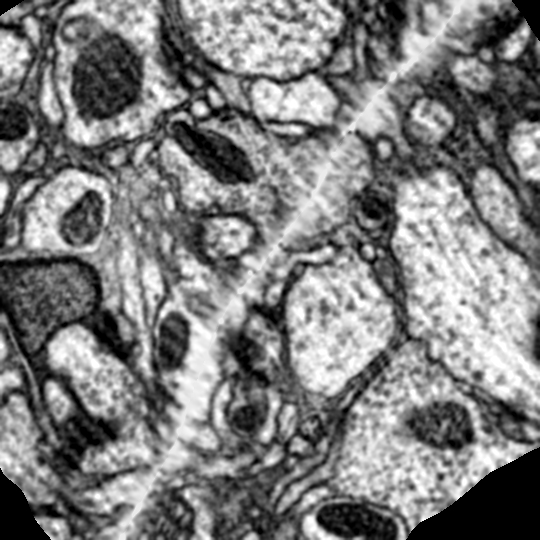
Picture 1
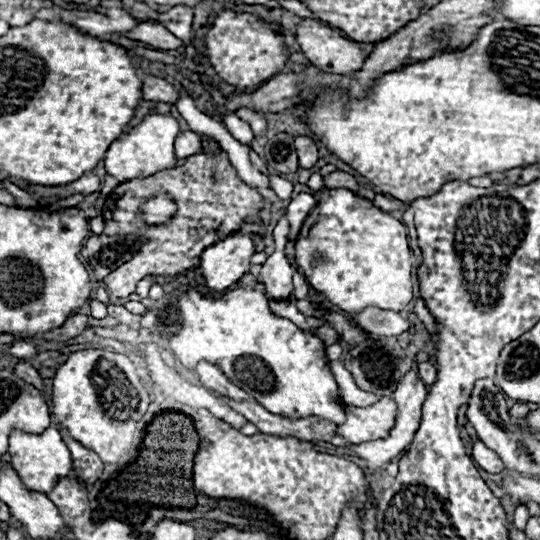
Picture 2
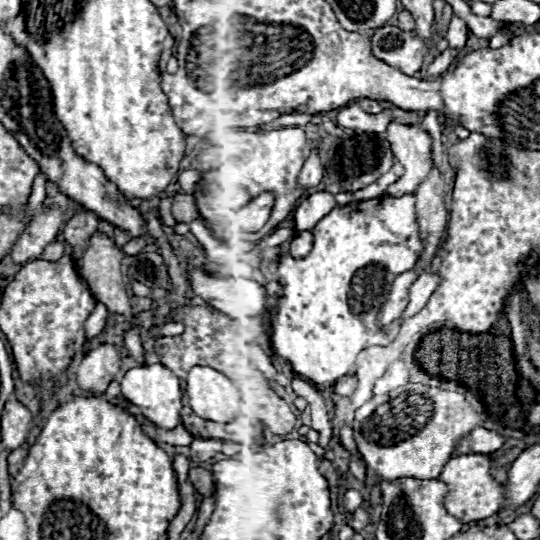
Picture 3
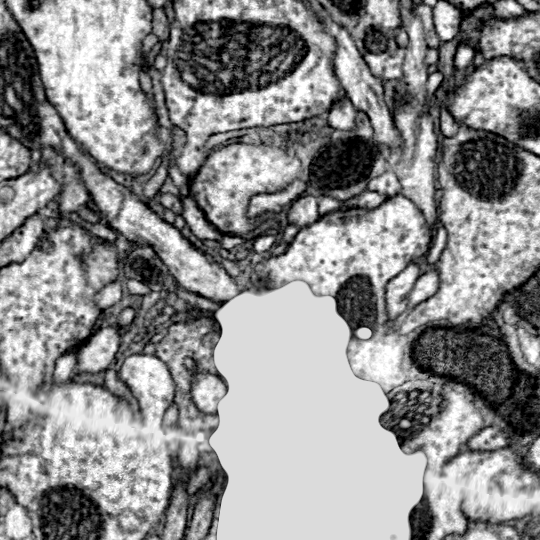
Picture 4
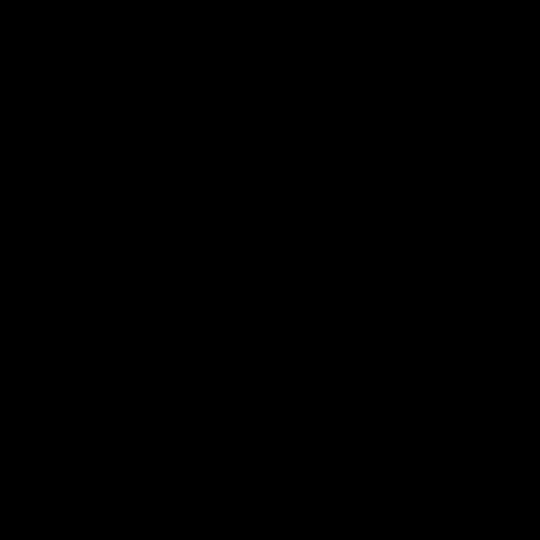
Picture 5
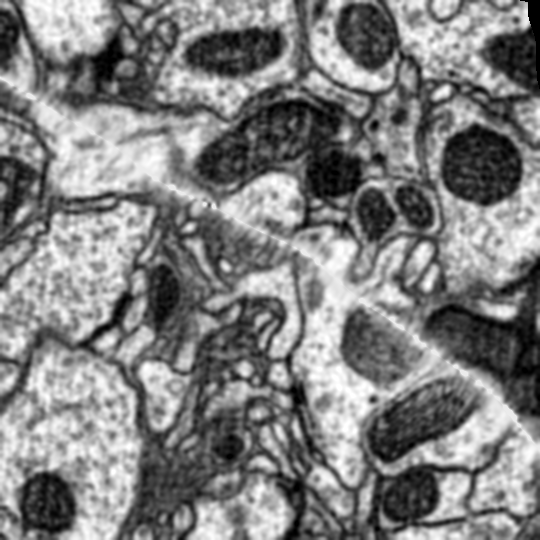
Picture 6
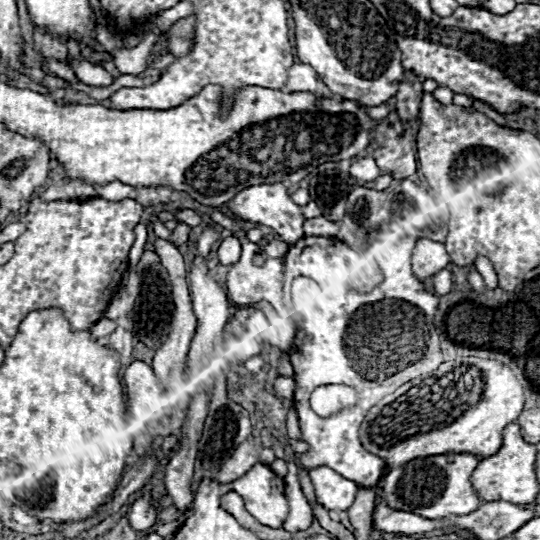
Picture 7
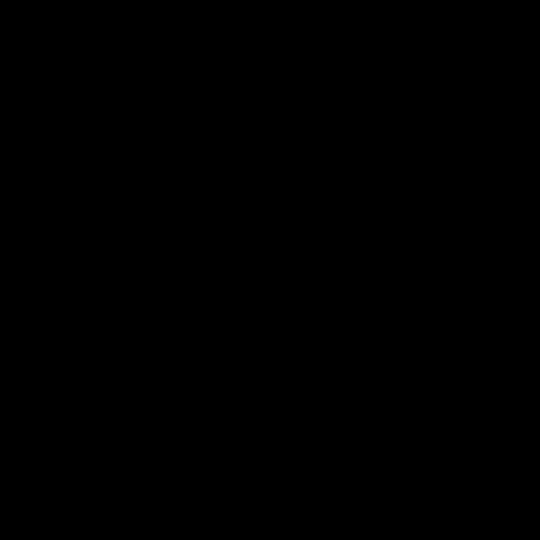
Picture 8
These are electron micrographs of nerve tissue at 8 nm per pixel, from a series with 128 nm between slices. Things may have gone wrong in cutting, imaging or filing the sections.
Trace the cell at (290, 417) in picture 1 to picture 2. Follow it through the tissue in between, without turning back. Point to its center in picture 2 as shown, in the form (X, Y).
(427, 373)

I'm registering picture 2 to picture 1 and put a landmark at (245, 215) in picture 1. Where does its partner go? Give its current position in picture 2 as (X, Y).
(207, 252)

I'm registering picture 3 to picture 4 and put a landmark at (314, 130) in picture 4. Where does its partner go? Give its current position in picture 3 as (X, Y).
(321, 125)

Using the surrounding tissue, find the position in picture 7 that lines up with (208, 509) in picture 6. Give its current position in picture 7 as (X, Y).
(207, 502)

